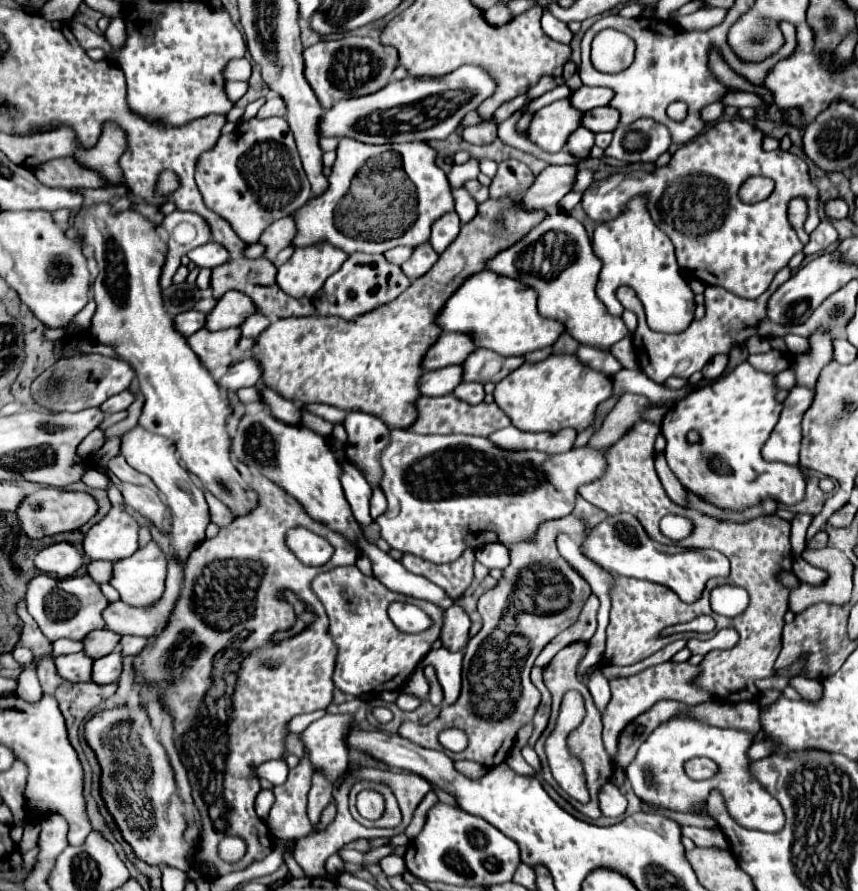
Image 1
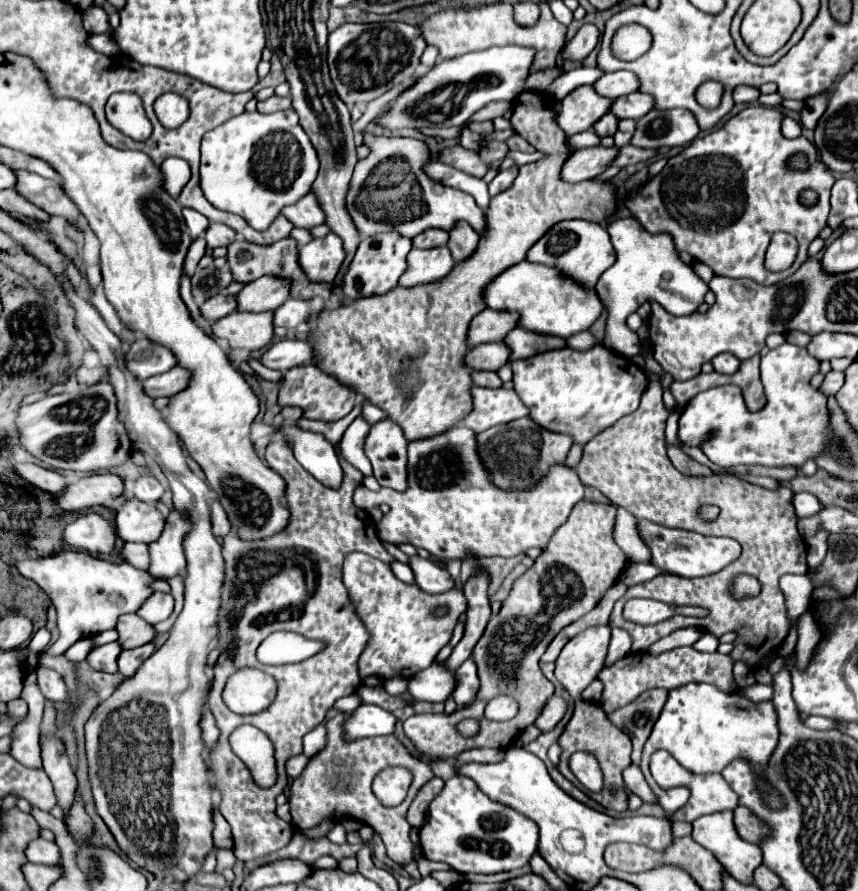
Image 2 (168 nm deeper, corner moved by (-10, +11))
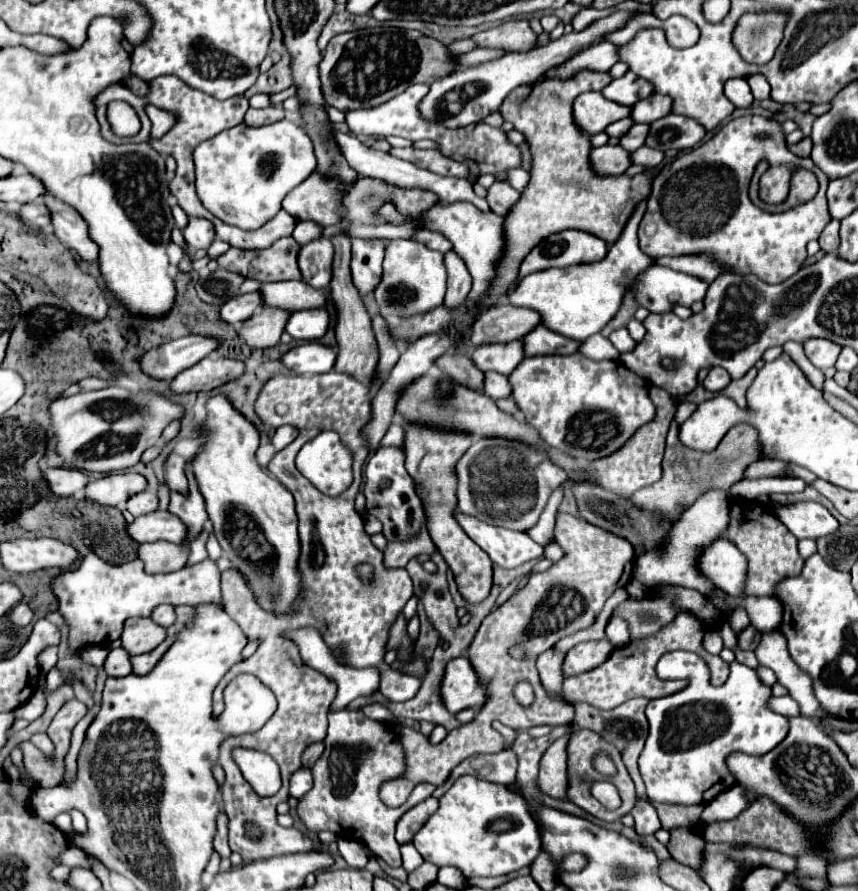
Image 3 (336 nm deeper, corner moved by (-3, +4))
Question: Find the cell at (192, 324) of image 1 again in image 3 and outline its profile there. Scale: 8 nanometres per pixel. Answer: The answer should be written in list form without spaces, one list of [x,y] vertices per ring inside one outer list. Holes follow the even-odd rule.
[[[259,292],[253,294],[243,294],[243,296],[235,296],[231,298],[227,304],[221,306],[221,318],[227,324],[239,324],[245,318],[249,318],[253,314],[255,308],[261,306],[261,298]]]

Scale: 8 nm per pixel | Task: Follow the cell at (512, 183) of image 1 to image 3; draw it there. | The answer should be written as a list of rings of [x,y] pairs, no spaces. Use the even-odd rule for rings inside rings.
[[[495,182],[489,190],[487,190],[487,202],[491,206],[491,212],[495,214],[507,214],[509,208],[513,206],[513,202],[517,202],[519,192],[509,184],[509,182]]]

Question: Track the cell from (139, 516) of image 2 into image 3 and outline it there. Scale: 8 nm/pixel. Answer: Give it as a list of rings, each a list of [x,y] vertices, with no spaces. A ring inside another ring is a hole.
[[[155,510],[153,514],[145,514],[133,520],[133,524],[127,524],[127,534],[139,544],[157,540],[179,544],[181,538],[185,538],[185,524],[169,512]]]

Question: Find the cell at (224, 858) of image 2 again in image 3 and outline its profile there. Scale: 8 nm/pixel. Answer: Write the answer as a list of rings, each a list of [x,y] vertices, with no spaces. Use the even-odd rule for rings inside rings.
[[[221,814],[217,819],[217,832],[213,839],[214,850],[221,858],[228,858],[232,851],[228,844],[228,818],[226,814]]]

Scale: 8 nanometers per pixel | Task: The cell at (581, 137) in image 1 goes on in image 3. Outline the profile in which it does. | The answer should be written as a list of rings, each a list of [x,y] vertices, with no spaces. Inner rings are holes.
[[[621,118],[621,120],[613,122],[613,124],[609,124],[609,126],[605,128],[605,132],[607,132],[607,136],[619,138],[621,134],[625,134],[625,132],[629,130],[629,124],[633,124],[633,120],[631,120],[631,118]]]

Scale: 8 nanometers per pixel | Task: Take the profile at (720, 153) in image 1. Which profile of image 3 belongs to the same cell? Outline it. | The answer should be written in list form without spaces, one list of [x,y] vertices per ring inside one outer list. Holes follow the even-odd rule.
[[[763,116],[735,118],[723,128],[719,128],[719,132],[699,148],[693,148],[691,152],[683,152],[671,164],[665,164],[661,172],[653,178],[653,188],[647,198],[647,212],[639,224],[639,246],[645,254],[653,258],[709,254],[713,262],[717,262],[725,272],[757,274],[767,284],[781,284],[801,268],[801,264],[807,258],[807,250],[805,250],[807,242],[817,240],[825,224],[831,220],[827,212],[827,200],[825,200],[827,182],[829,178],[815,166],[810,157],[800,158],[793,152],[789,152],[781,122]],[[761,160],[767,160],[771,164],[771,168],[761,176],[759,194],[765,202],[777,204],[777,200],[785,200],[793,166],[809,168],[819,180],[819,192],[815,194],[813,200],[797,204],[795,208],[789,208],[781,214],[771,214],[767,210],[761,210],[749,200],[747,194],[755,166]]]

